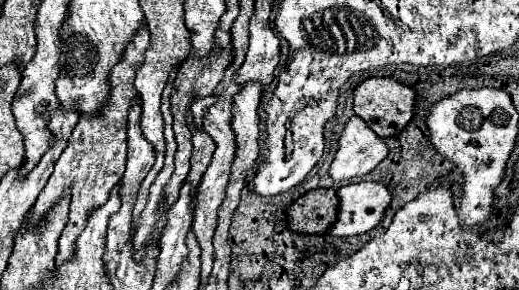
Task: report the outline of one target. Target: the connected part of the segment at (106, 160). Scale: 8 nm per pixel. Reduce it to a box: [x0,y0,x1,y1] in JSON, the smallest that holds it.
[16,28,150,268]

